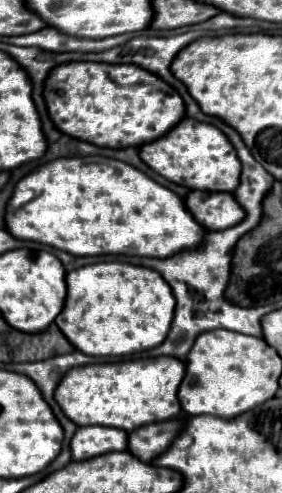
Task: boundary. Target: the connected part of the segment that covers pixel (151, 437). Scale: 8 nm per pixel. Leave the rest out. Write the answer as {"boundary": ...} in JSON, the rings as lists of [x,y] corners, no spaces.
{"boundary":[[[161,421],[161,423],[153,423],[153,425],[143,425],[143,427],[135,429],[133,433],[129,433],[127,449],[139,461],[149,463],[171,445],[171,441],[177,437],[181,425],[183,425],[181,421]]]}

